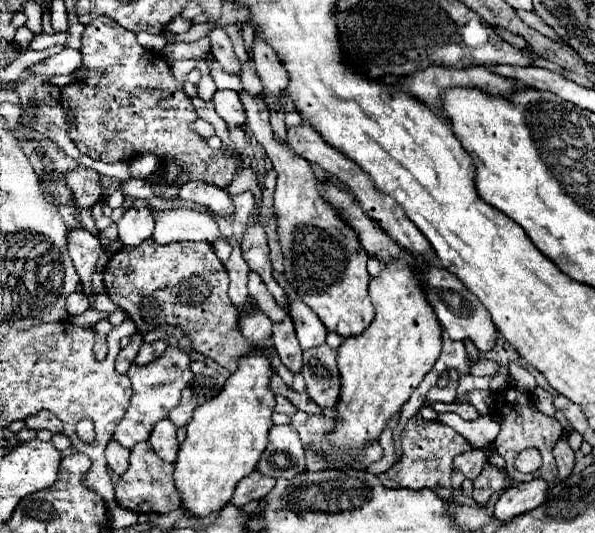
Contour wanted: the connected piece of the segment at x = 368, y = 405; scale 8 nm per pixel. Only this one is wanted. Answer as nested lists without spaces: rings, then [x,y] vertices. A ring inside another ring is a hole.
[[[401,258],[383,264],[379,276],[369,282],[369,294],[375,306],[373,322],[359,336],[345,338],[337,350],[341,398],[335,408],[339,414],[337,428],[329,440],[341,450],[377,442],[391,416],[401,410],[441,354],[443,328],[423,292],[423,280],[415,266]]]

